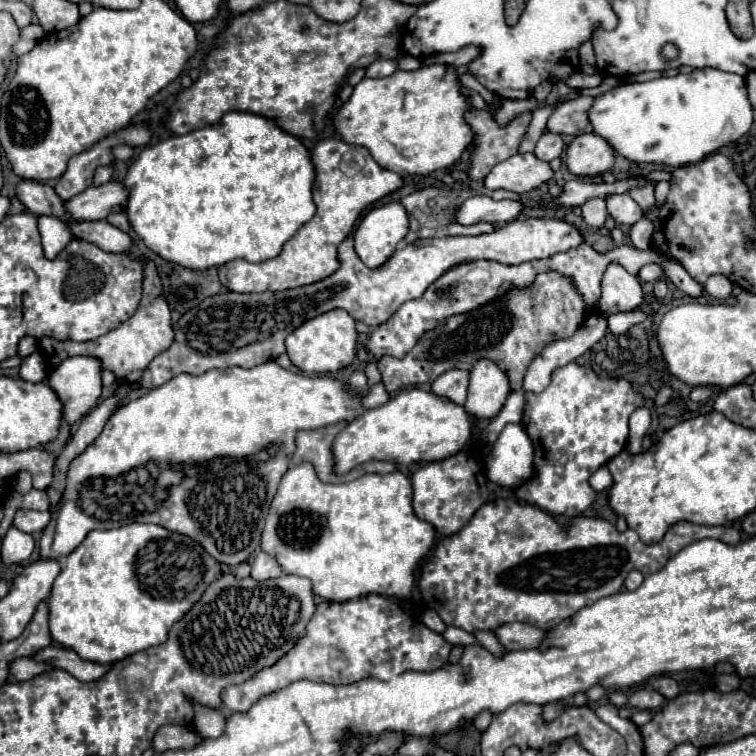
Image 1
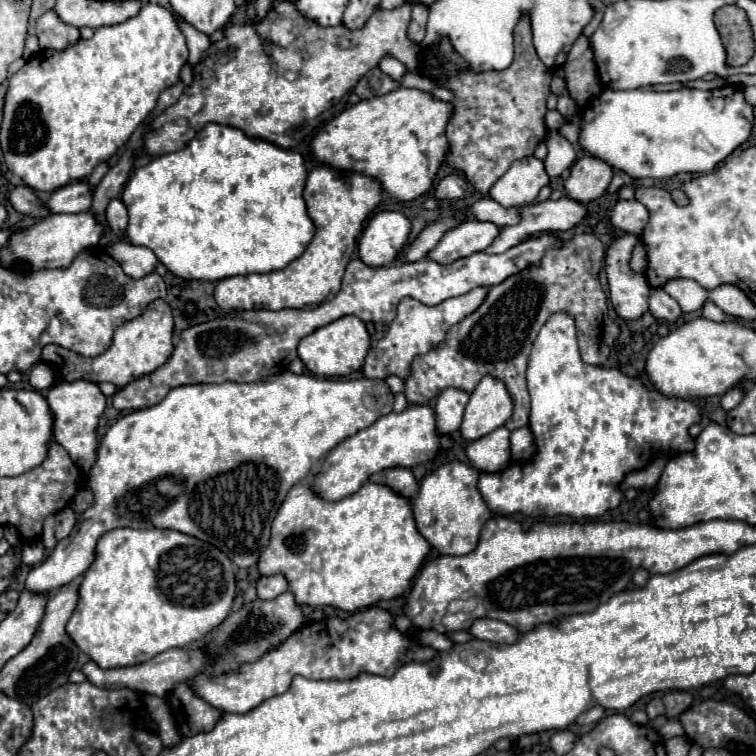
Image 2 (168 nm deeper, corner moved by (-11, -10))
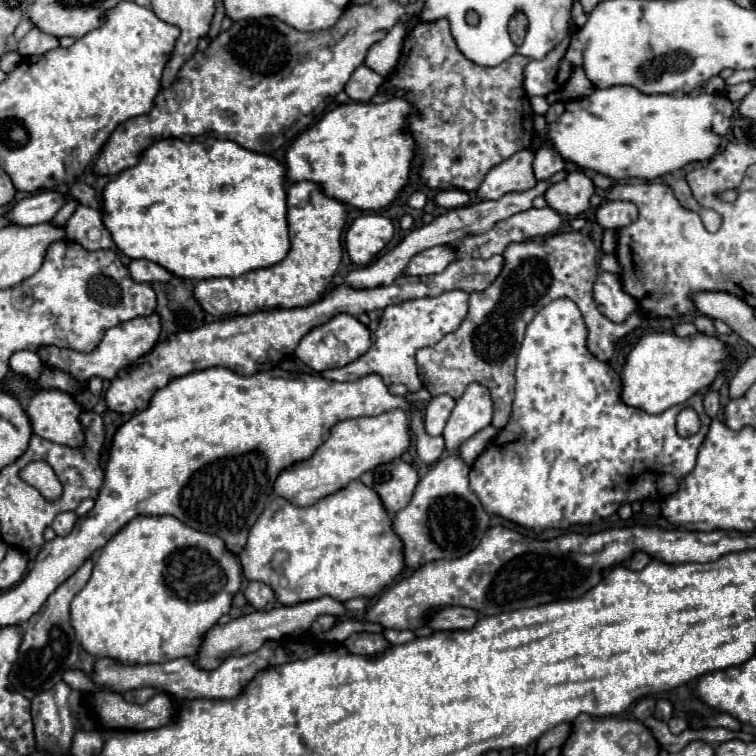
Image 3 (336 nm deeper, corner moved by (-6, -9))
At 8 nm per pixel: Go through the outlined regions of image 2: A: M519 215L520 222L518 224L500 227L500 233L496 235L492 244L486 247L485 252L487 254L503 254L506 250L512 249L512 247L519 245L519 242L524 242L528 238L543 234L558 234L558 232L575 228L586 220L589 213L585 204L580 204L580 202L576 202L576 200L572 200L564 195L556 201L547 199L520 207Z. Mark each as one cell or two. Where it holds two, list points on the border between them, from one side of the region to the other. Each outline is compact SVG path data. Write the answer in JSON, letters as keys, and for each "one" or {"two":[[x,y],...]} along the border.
{"A":"one"}

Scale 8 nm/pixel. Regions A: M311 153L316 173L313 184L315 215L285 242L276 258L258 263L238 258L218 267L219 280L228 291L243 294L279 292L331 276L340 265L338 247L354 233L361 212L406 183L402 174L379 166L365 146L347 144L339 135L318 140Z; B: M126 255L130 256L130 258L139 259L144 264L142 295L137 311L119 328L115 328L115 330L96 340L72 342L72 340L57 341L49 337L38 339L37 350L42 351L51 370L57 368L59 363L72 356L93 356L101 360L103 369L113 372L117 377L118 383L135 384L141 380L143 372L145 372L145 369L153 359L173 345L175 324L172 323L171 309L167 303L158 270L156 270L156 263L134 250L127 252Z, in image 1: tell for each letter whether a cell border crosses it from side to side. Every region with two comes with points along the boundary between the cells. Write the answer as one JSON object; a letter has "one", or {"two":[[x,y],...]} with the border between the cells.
{"A":"one","B":"one"}

